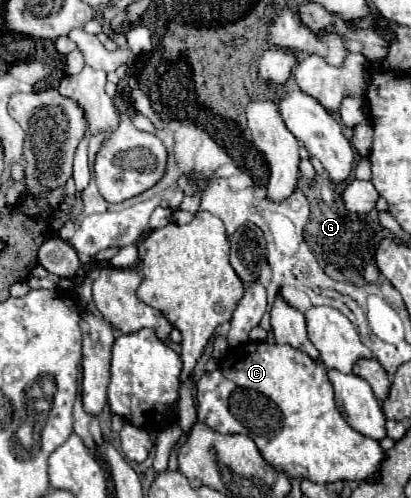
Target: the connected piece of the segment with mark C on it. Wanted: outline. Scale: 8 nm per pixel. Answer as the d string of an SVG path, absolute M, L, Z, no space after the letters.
M244 342L232 350L214 372L204 372L196 382L198 422L222 434L244 434L254 440L264 460L290 478L310 478L312 482L338 480L372 480L378 472L384 450L380 444L354 428L342 418L334 406L334 390L328 380L328 370L322 362L288 344Z

